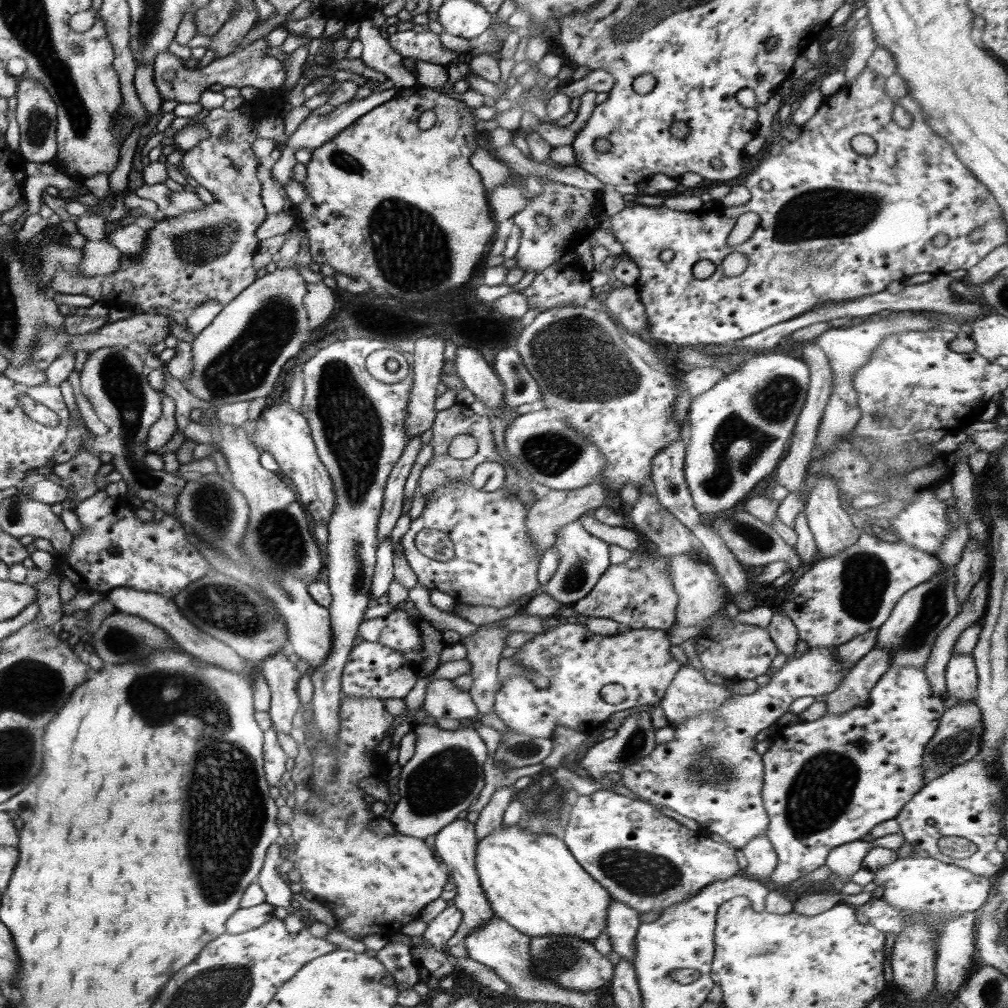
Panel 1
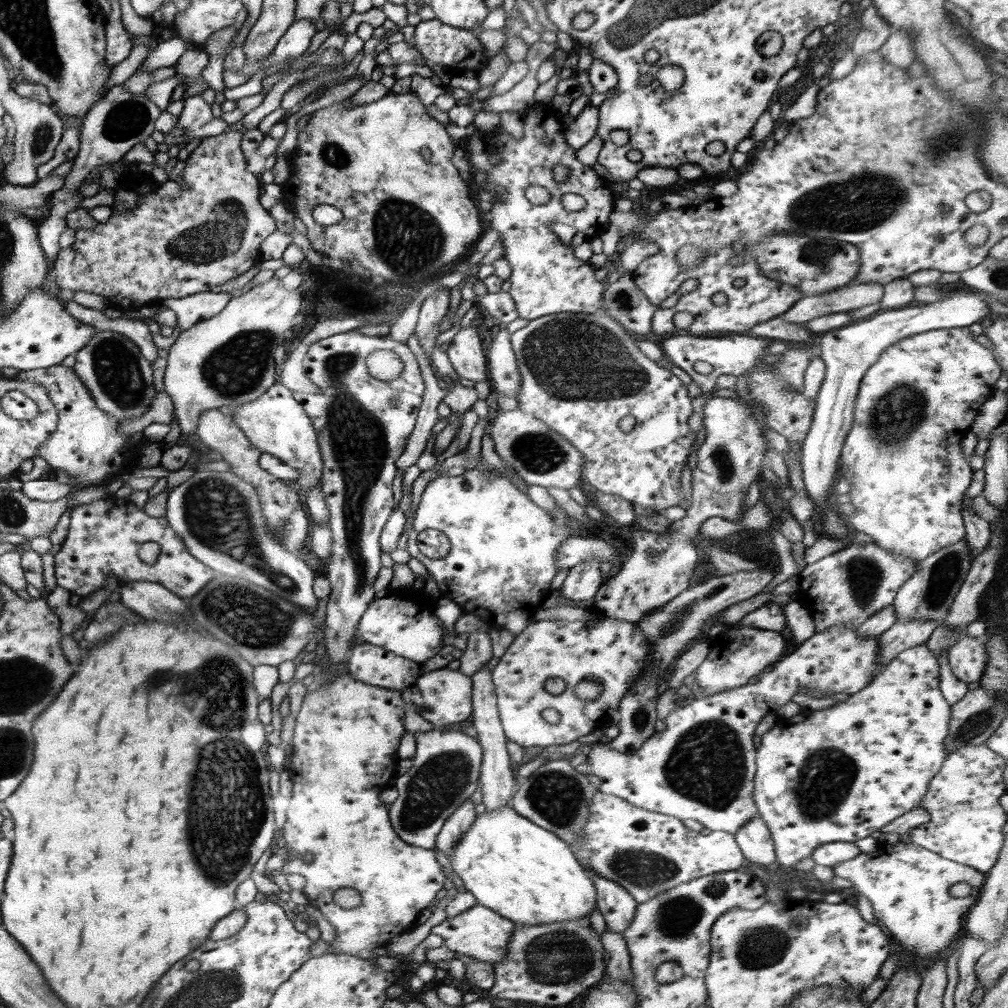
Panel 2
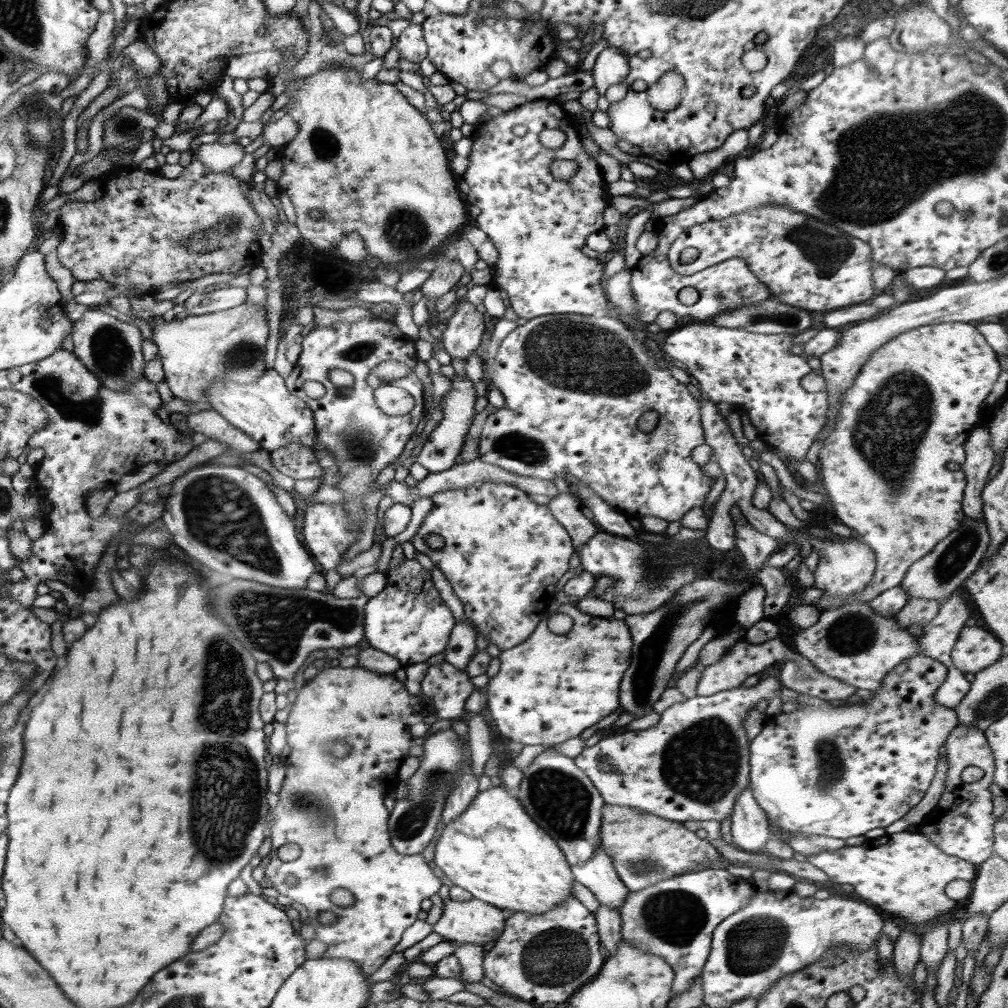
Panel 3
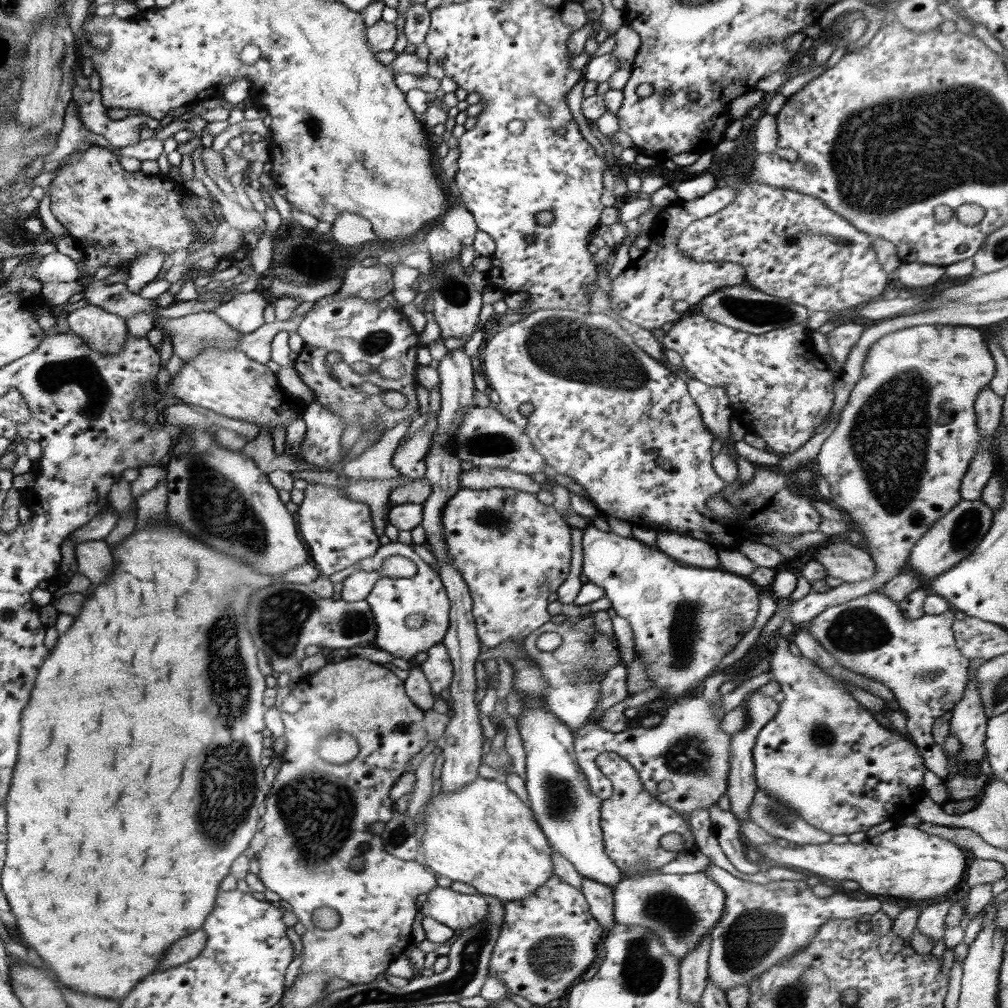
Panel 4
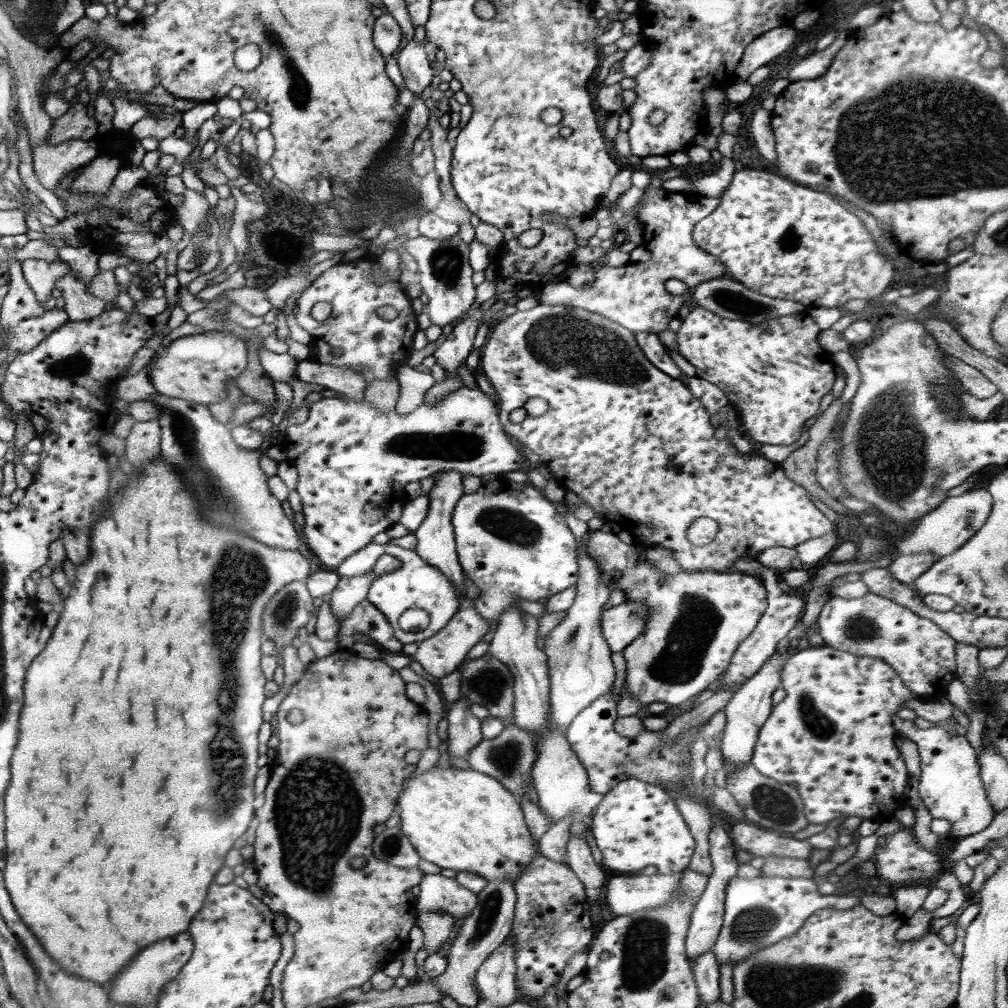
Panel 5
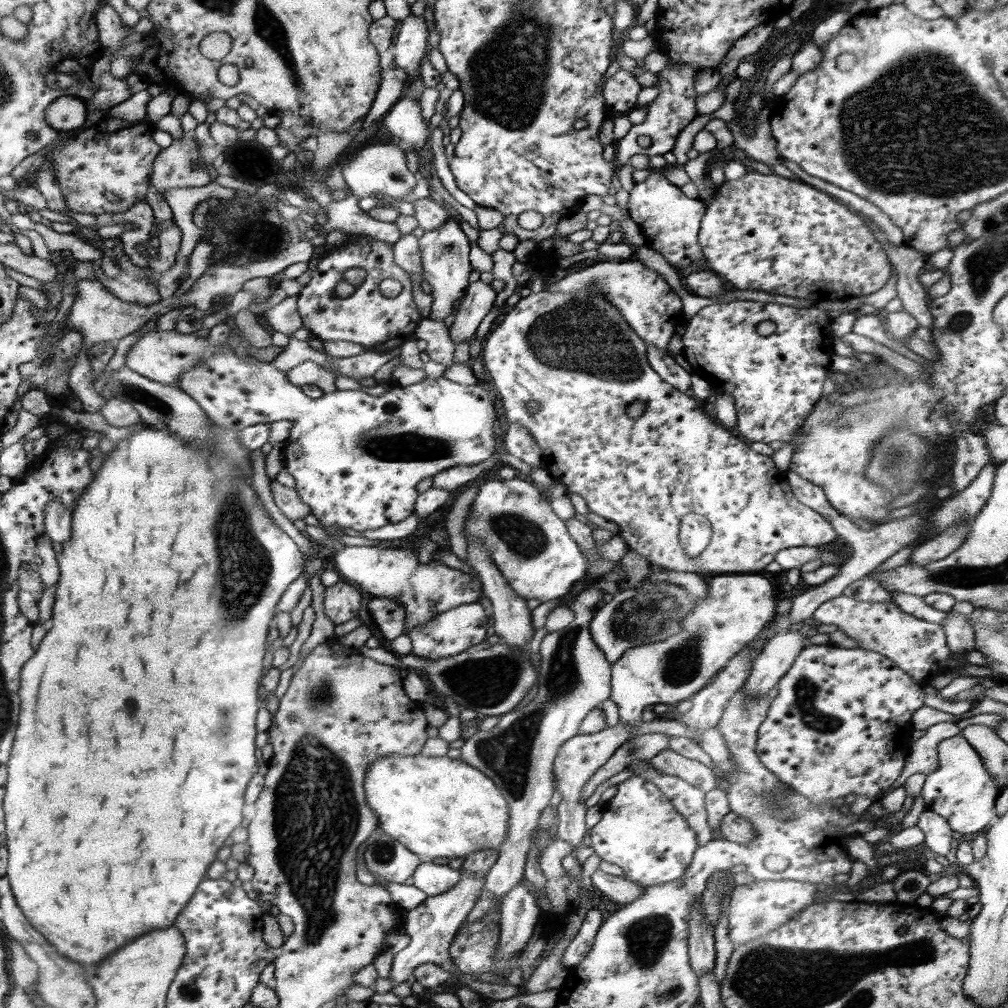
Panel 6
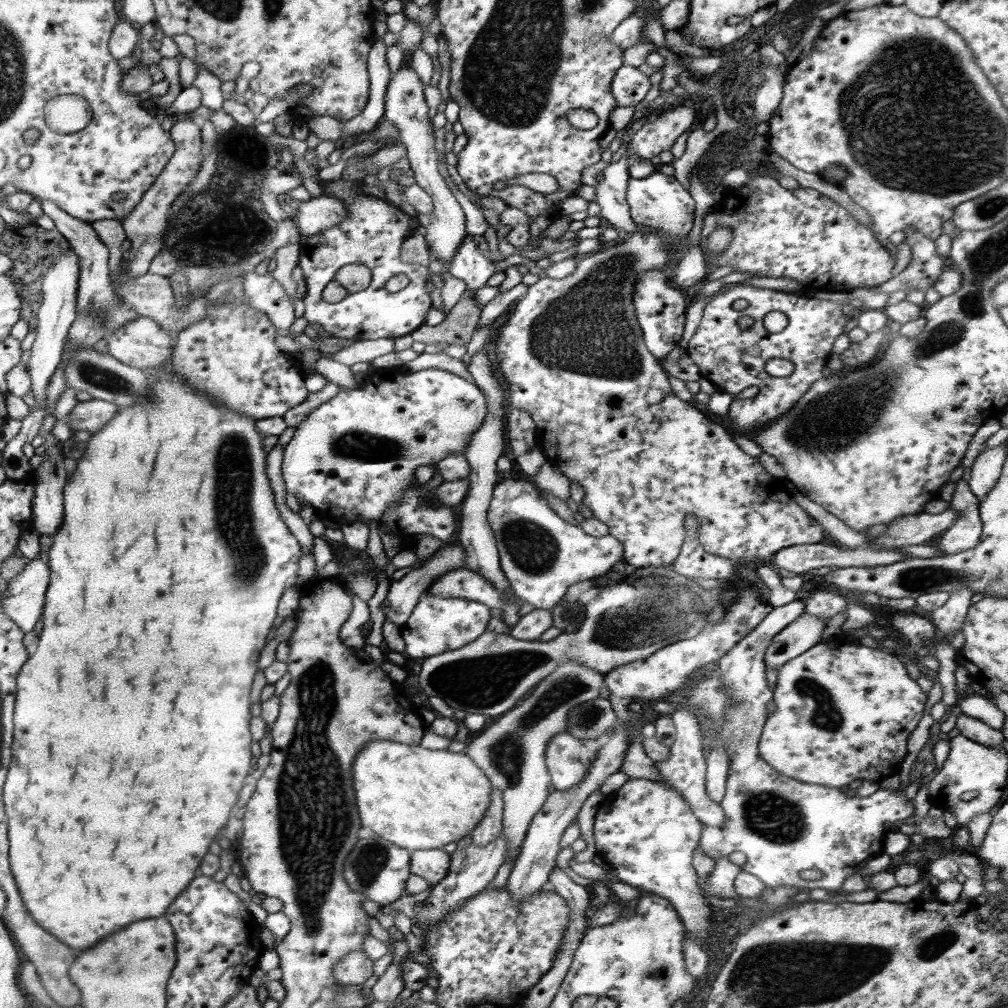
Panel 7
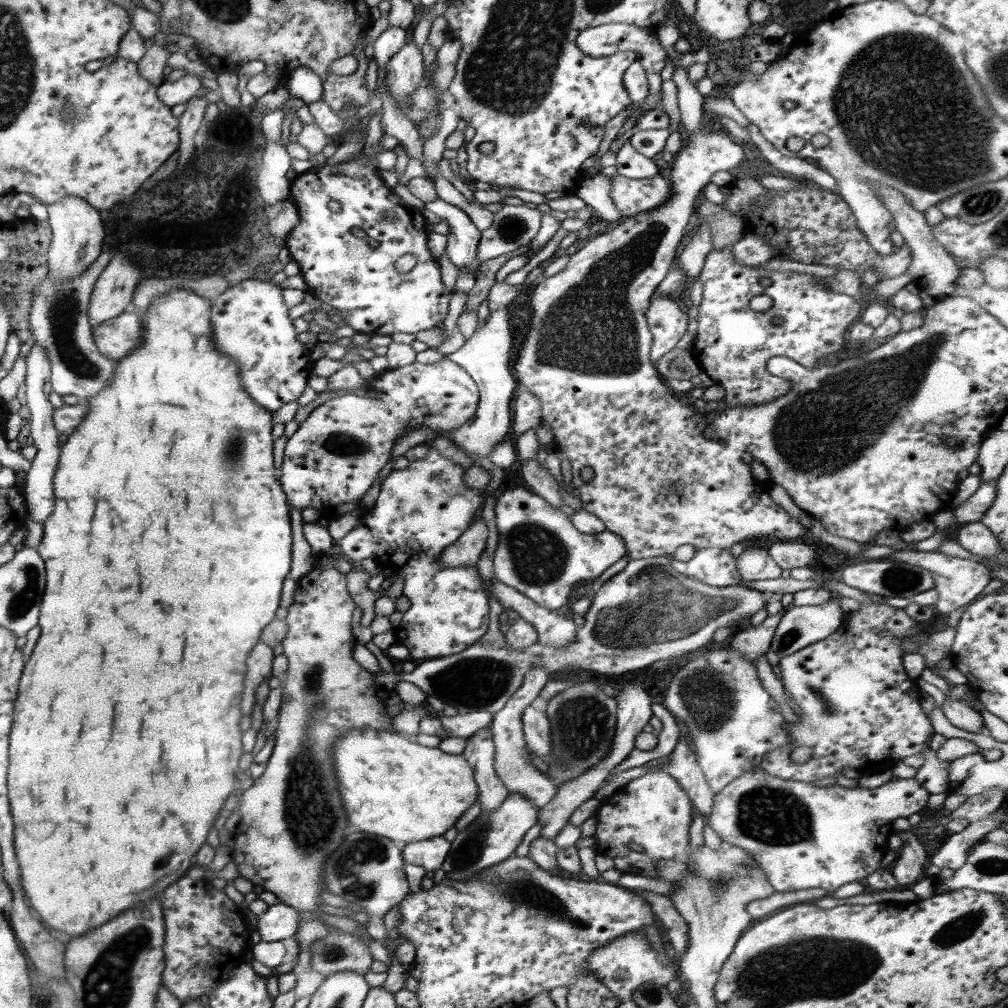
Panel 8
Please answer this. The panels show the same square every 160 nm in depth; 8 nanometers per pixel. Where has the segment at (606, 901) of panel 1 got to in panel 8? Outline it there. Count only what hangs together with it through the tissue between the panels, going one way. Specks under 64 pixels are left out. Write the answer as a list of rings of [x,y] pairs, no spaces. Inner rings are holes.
[[[360,729],[343,732],[334,748],[334,766],[350,824],[358,826],[364,832],[389,838],[400,846],[433,836],[442,836],[455,826],[456,820],[476,802],[478,797],[472,767],[464,756],[442,752],[438,747],[422,746],[413,738],[396,732],[371,729],[366,732]]]

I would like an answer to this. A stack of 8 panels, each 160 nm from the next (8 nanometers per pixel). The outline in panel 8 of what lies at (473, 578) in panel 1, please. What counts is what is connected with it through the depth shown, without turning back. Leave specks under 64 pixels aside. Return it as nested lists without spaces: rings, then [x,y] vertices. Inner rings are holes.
[[[504,486],[499,490],[495,521],[499,532],[493,558],[495,578],[551,611],[558,611],[567,604],[576,583],[598,578],[614,562],[627,556],[624,541],[616,533],[606,529],[593,535],[584,534],[572,524],[566,513],[524,487]]]

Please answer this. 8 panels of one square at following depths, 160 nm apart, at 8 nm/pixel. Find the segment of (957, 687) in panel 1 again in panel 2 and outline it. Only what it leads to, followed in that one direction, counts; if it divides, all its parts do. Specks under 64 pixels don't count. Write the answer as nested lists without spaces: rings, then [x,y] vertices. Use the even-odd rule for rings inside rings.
[[[967,634],[959,636],[956,643],[948,651],[948,663],[956,679],[969,685],[980,682],[988,660],[986,650],[986,635],[970,637]]]

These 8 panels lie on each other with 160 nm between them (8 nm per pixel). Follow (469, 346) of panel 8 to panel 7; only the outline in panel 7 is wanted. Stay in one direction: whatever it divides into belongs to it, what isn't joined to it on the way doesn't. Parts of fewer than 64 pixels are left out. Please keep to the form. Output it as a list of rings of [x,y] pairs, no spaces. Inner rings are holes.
[[[483,348],[479,350],[467,366],[468,372],[472,374],[476,384],[486,392],[487,413],[484,422],[480,428],[476,429],[472,435],[471,442],[464,449],[464,456],[469,462],[470,474],[469,487],[465,494],[464,500],[461,502],[458,510],[460,511],[460,532],[458,532],[458,542],[463,546],[465,552],[465,569],[476,572],[493,584],[496,590],[509,590],[509,582],[502,572],[500,556],[497,549],[497,542],[494,531],[491,529],[490,523],[487,521],[487,510],[493,495],[493,488],[500,481],[502,475],[498,472],[497,460],[505,454],[507,444],[505,442],[505,416],[504,412],[504,393],[502,386],[498,383],[498,379],[492,373],[490,366],[490,358],[488,358],[488,350]]]

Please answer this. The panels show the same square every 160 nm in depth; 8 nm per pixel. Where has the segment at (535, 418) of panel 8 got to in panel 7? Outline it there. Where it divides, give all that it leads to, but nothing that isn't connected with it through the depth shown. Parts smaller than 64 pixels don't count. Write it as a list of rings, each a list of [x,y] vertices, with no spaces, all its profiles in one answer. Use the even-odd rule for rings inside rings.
[[[512,408],[505,416],[505,436],[509,455],[520,457],[536,447],[538,435],[535,422],[525,410]]]

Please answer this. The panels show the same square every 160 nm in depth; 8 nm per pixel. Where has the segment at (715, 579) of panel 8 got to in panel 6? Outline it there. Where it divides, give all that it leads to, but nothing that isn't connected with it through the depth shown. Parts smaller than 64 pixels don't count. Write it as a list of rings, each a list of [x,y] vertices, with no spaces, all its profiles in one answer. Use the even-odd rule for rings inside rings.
[[[696,513],[684,515],[679,526],[679,543],[691,558],[700,556],[712,536],[711,522]]]

